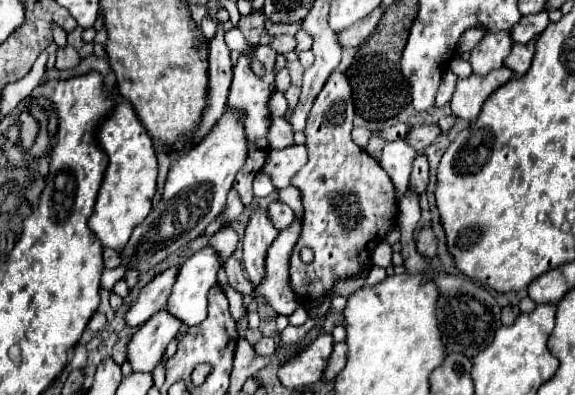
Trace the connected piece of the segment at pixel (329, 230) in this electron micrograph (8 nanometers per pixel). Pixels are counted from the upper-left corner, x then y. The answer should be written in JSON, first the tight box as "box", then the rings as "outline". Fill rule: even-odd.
{"box":[290,72,398,300],"outline":[[[334,72],[308,114],[304,128],[308,162],[290,180],[290,184],[300,190],[304,204],[302,232],[290,258],[290,286],[300,300],[322,298],[340,278],[358,274],[362,266],[368,264],[368,254],[392,228],[398,216],[390,178],[384,174],[382,166],[350,138],[352,120],[354,102],[348,78],[342,72]],[[304,246],[314,250],[312,264],[300,260],[300,248]]]}

